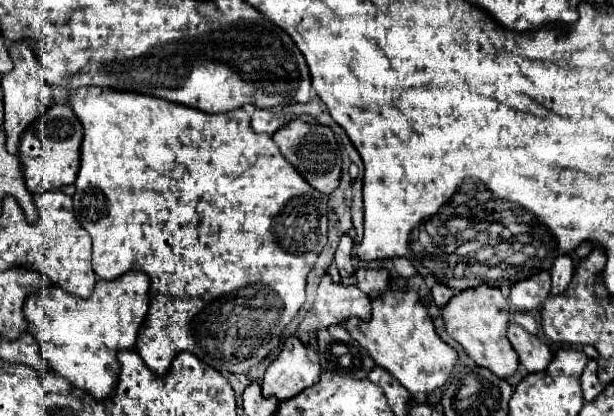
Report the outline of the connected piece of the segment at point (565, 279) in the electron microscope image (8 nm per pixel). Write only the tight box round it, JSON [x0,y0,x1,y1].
[552,256,574,294]

